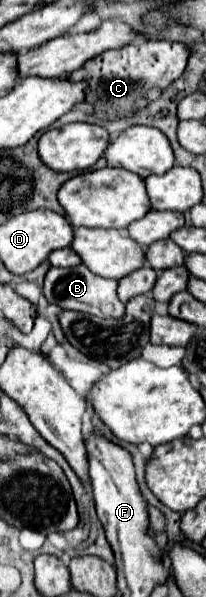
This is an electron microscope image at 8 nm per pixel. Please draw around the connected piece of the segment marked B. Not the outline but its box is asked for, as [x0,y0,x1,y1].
[43,264,125,318]

